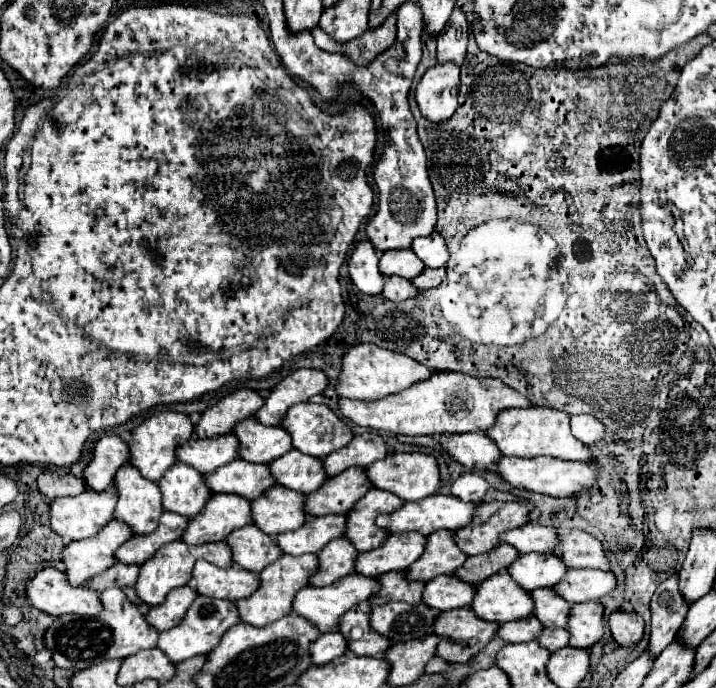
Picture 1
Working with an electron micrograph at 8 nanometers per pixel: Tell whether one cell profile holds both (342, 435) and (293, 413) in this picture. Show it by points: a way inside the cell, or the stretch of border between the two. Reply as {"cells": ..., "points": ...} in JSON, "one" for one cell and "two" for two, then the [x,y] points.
{"cells":"one","points":[[316,409]]}

